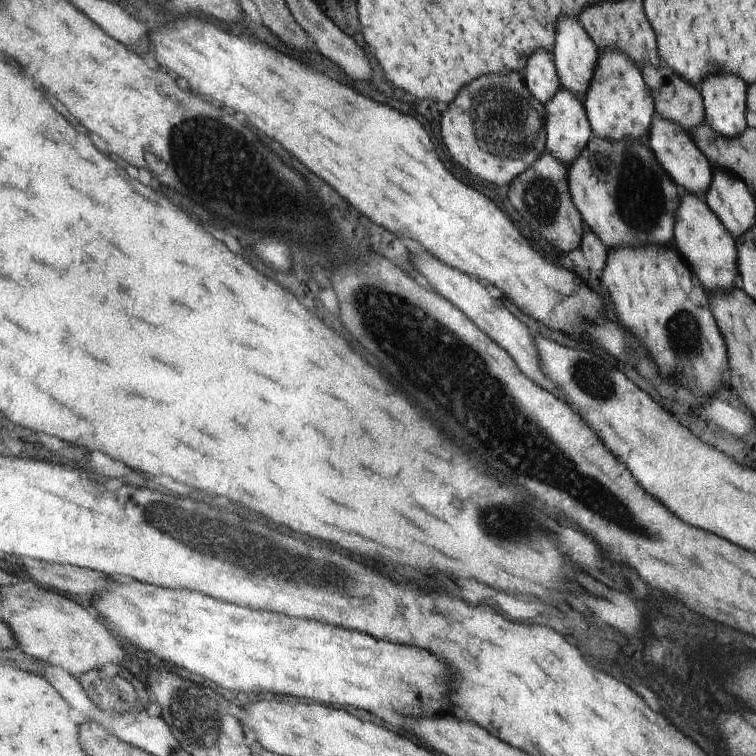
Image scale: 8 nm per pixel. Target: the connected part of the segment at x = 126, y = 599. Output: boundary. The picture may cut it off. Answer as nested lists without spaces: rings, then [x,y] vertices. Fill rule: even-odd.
[[[138,580],[114,586],[112,590],[102,594],[102,600],[98,604],[94,604],[95,613],[106,616],[109,626],[118,638],[124,638],[126,643],[130,642],[144,652],[152,652],[162,660],[182,666],[228,690],[290,694],[296,698],[308,698],[324,704],[352,706],[356,710],[366,712],[374,712],[380,708],[402,716],[424,715],[424,710],[430,708],[432,714],[442,716],[446,702],[446,716],[456,716],[456,706],[452,706],[450,698],[454,672],[444,660],[440,660],[428,650],[376,640],[374,636],[332,624],[322,624],[316,620],[304,620],[286,614],[276,614],[270,610],[252,610],[246,606],[220,602],[200,592],[168,590],[160,586],[156,588]],[[118,608],[126,610],[126,616],[118,614]]]

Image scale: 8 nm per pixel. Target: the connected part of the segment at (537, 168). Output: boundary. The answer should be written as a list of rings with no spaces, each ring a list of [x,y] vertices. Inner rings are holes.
[[[545,151],[532,167],[528,167],[514,179],[514,184],[510,184],[510,190],[508,190],[512,206],[528,222],[528,226],[532,230],[538,230],[546,242],[556,244],[564,252],[578,248],[582,244],[586,230],[584,217],[574,204],[573,198],[570,198],[572,192],[568,190],[566,167],[561,160]]]

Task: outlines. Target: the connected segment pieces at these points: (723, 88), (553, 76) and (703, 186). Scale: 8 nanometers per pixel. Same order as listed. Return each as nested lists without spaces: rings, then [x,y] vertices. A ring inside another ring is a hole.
[[[722,74],[722,76],[710,76],[702,84],[702,96],[705,97],[706,122],[719,134],[728,138],[734,138],[742,134],[748,128],[745,112],[748,108],[748,84],[740,76]]]
[[[542,49],[534,60],[530,60],[530,68],[526,68],[526,84],[530,84],[530,92],[543,105],[562,88],[553,54],[548,49]]]
[[[655,114],[654,124],[652,124],[645,141],[648,142],[657,159],[680,187],[681,191],[694,193],[704,198],[704,194],[708,190],[710,182],[712,182],[712,170],[710,170],[707,156],[705,153],[700,152],[690,132],[680,128],[678,124],[673,123],[671,120],[666,120]]]

